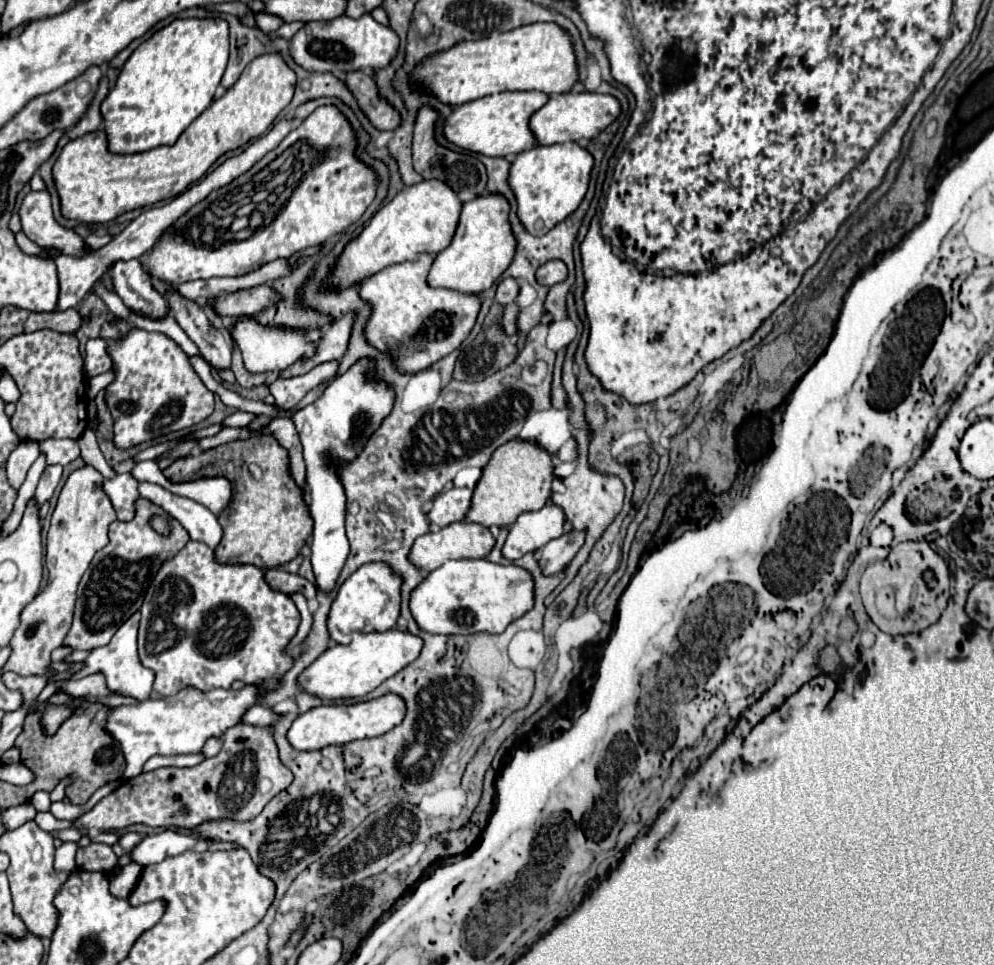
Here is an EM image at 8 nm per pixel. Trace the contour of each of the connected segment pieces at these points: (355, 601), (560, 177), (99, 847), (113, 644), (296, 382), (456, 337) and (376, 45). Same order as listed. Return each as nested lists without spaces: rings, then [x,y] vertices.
[[[373,562],[355,570],[339,588],[331,610],[327,614],[327,630],[331,632],[331,640],[337,644],[349,644],[355,634],[361,632],[385,632],[395,628],[401,608],[399,596],[401,576],[397,576],[387,564]]]
[[[575,142],[533,146],[517,154],[509,168],[509,186],[517,200],[517,216],[533,236],[547,234],[555,224],[563,222],[583,200],[593,168],[593,156]]]
[[[89,844],[77,850],[77,868],[85,872],[109,872],[117,866],[117,856],[107,844]]]
[[[135,614],[131,616],[113,636],[113,640],[107,646],[95,648],[89,652],[87,660],[83,662],[83,668],[75,674],[75,678],[85,678],[91,674],[101,672],[107,678],[107,688],[111,690],[111,694],[119,694],[119,696],[129,696],[135,700],[147,700],[151,690],[153,690],[153,680],[155,680],[155,672],[151,672],[149,668],[145,668],[139,660],[137,654],[137,628],[139,628],[139,620],[141,616]]]
[[[327,362],[327,364],[315,366],[311,372],[303,376],[295,376],[289,380],[275,378],[269,384],[269,390],[275,396],[275,408],[279,408],[279,412],[287,412],[295,408],[311,388],[319,386],[325,380],[331,380],[337,374],[337,368],[339,368],[339,362]]]
[[[421,254],[415,262],[387,266],[361,282],[359,288],[359,296],[371,304],[365,340],[377,350],[391,354],[393,364],[401,374],[417,374],[451,354],[469,336],[481,308],[479,296],[431,288],[425,282],[431,264],[433,256]]]
[[[371,14],[361,16],[357,20],[349,16],[339,16],[329,22],[307,22],[293,38],[291,38],[291,58],[305,70],[311,72],[331,72],[345,74],[361,68],[385,68],[397,54],[399,38],[391,28],[373,20]]]

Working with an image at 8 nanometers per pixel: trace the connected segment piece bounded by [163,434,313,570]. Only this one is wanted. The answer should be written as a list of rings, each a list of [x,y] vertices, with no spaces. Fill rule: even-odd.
[[[259,434],[217,446],[209,452],[201,452],[199,456],[179,458],[163,474],[171,482],[193,482],[217,476],[227,478],[233,484],[233,498],[229,508],[219,514],[223,540],[215,548],[215,560],[221,564],[253,564],[261,570],[269,570],[291,562],[313,532],[313,520],[303,500],[303,492],[291,478],[287,464],[287,450],[271,434]],[[229,450],[241,452],[243,458],[235,454],[237,458],[229,460]],[[249,464],[257,464],[263,470],[261,480],[251,476],[249,468],[245,468]]]

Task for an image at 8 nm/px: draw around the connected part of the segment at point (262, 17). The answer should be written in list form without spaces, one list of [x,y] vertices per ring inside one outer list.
[[[257,12],[257,14],[255,14],[255,20],[257,20],[257,26],[259,26],[265,34],[277,30],[277,28],[283,24],[281,18],[271,16],[271,14],[265,14],[265,12]]]

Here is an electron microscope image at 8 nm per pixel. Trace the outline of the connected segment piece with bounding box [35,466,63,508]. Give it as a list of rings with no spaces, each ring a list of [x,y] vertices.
[[[47,466],[45,474],[41,476],[39,480],[39,486],[37,486],[37,494],[35,494],[35,504],[37,508],[41,508],[45,502],[51,500],[59,480],[63,476],[63,466]]]

